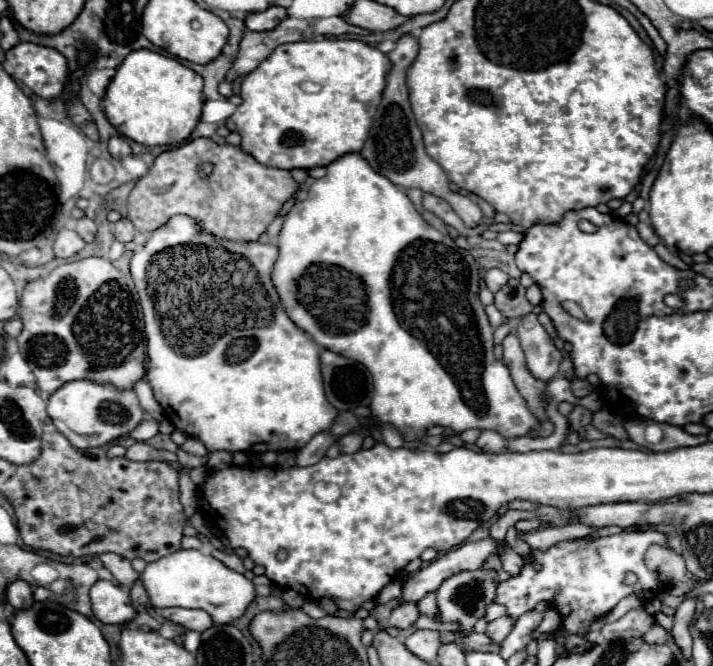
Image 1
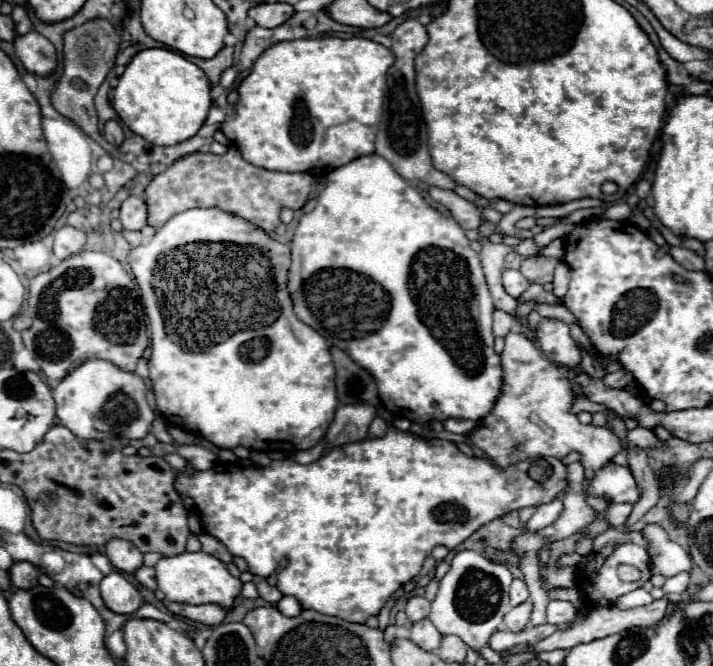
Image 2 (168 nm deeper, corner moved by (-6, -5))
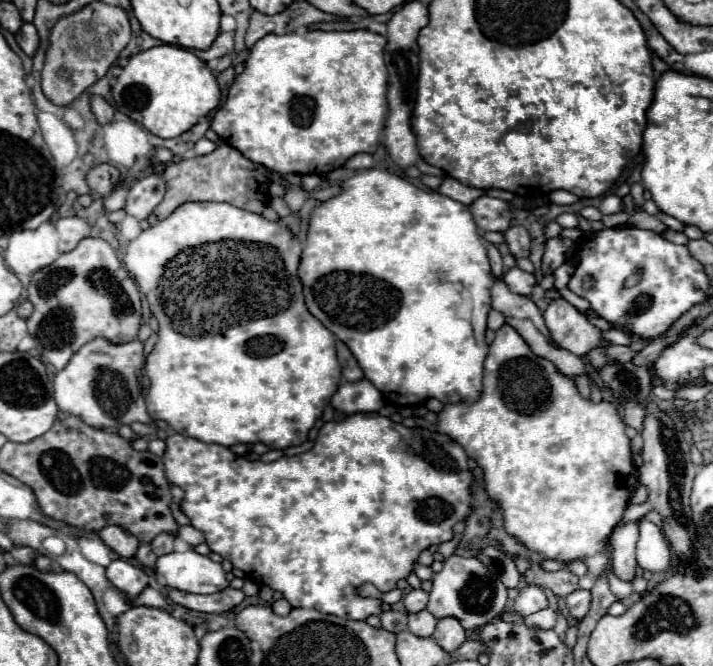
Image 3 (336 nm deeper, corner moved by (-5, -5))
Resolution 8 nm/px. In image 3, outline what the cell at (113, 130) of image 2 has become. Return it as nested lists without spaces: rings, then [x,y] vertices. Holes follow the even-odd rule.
[[[91,97],[91,109],[99,121],[99,125],[107,125],[113,121],[113,107],[103,97]]]

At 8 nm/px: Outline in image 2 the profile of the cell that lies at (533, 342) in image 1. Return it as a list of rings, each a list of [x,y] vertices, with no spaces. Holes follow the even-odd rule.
[[[542,319],[536,327],[538,345],[550,361],[556,365],[578,365],[582,351],[578,343],[570,337],[570,325],[560,319]]]

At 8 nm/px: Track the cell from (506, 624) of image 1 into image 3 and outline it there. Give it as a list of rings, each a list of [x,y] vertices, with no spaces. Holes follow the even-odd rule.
[[[527,585],[519,597],[515,599],[515,605],[513,605],[513,611],[521,617],[527,617],[539,609],[545,609],[547,607],[547,597],[543,593],[541,587],[537,585]]]

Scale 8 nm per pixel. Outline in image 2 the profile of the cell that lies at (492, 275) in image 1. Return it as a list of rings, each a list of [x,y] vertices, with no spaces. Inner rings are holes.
[[[506,269],[504,275],[502,275],[502,281],[504,281],[506,293],[512,295],[512,297],[516,297],[516,299],[518,299],[518,297],[528,289],[528,285],[530,285],[530,281],[528,281],[520,271],[516,271],[516,269]]]

